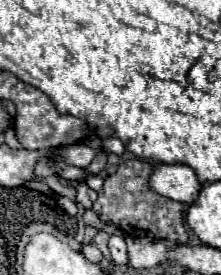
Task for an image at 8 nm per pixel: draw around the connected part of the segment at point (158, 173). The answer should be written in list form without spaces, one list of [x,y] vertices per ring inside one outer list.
[[[182,163],[156,165],[150,175],[150,187],[158,195],[164,195],[180,203],[194,203],[200,193],[200,183],[196,179],[196,173]]]

